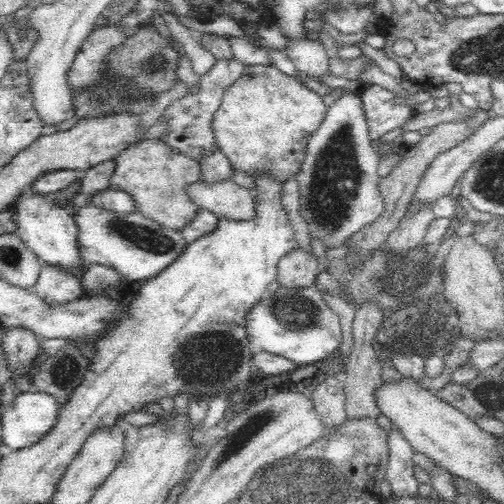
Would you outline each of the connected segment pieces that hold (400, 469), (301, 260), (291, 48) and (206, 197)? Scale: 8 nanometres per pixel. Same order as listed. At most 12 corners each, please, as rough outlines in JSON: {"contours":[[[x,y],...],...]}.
{"contours":[[[393,426],[388,433],[385,483],[398,498],[418,494],[412,445]],[[294,248],[279,260],[276,279],[286,289],[315,288],[320,264]],[[288,39],[287,56],[309,76],[330,74],[320,41]],[[232,180],[188,184],[188,197],[218,218],[254,220],[256,199]]]}

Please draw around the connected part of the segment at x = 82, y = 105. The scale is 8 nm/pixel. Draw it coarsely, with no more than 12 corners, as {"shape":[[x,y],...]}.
{"shape":[[140,25],[104,60],[102,80],[72,90],[77,119],[128,103],[177,81],[177,52]]}

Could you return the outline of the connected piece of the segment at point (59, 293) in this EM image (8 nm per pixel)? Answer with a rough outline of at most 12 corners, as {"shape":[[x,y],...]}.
{"shape":[[39,259],[32,291],[56,308],[86,295],[80,275]]}

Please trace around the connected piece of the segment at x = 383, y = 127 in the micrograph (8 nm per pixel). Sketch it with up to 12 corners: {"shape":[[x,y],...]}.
{"shape":[[366,84],[357,94],[371,140],[415,113],[386,88]]}

